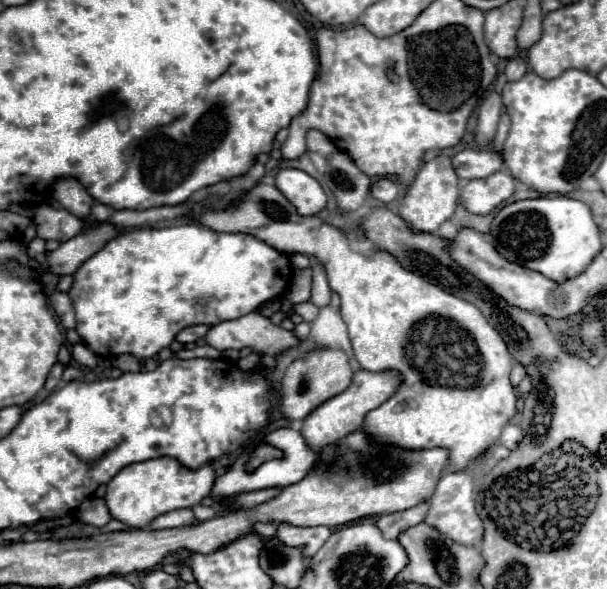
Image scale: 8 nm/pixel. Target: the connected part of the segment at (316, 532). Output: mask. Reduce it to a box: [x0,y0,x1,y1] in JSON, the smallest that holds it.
[276,522,332,558]

